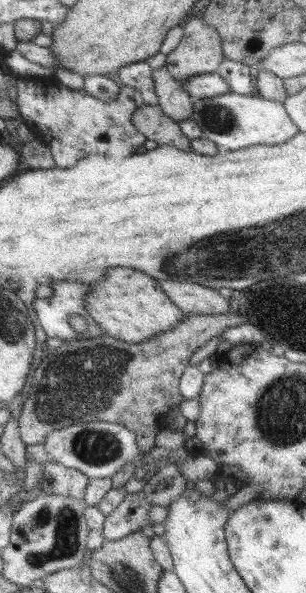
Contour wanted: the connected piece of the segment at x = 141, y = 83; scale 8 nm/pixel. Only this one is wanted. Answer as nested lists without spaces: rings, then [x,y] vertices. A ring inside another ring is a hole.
[[[146,60],[123,65],[123,67],[117,69],[116,74],[121,85],[136,89],[141,94],[144,104],[155,105],[157,103],[157,96],[155,96],[155,90],[153,90],[151,69]]]

